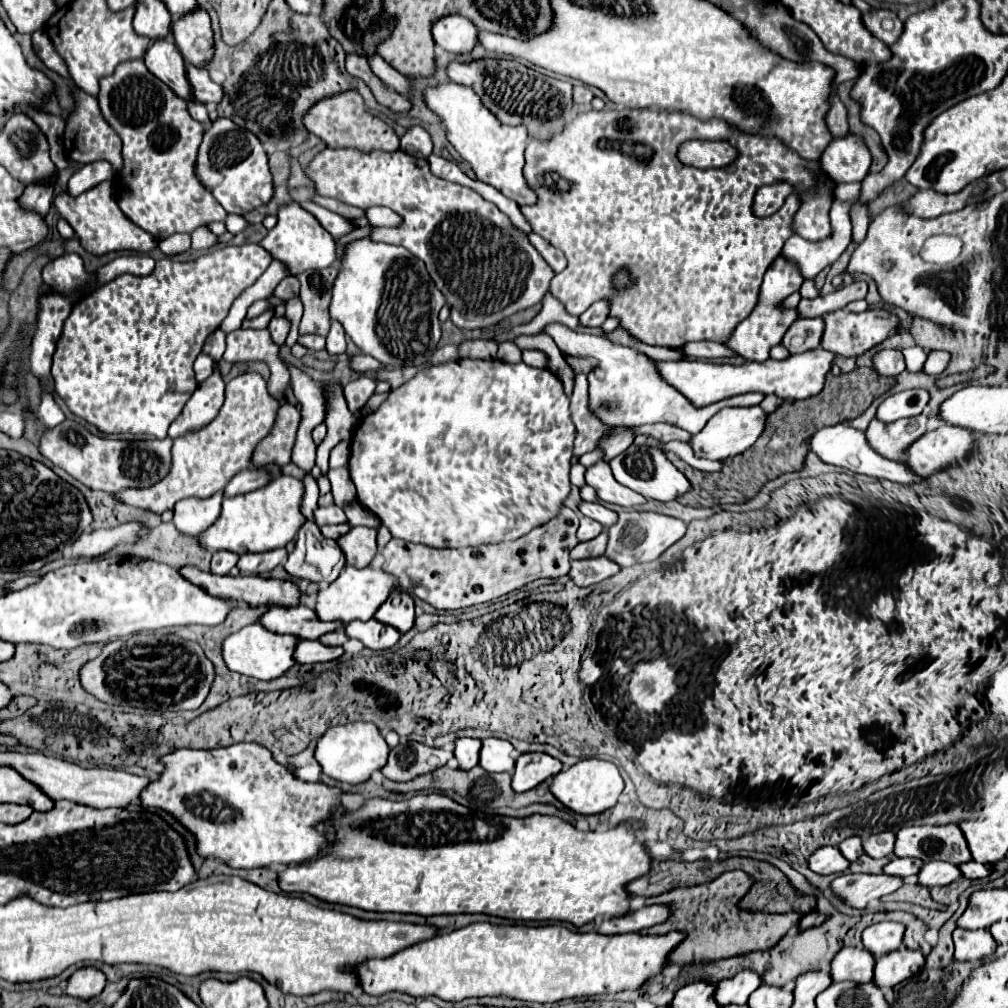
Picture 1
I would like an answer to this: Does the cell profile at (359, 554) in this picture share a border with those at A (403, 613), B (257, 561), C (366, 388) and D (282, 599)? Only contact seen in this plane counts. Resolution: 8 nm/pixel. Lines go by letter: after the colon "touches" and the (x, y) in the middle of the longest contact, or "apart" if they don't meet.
A: apart
B: apart
C: apart
D: apart

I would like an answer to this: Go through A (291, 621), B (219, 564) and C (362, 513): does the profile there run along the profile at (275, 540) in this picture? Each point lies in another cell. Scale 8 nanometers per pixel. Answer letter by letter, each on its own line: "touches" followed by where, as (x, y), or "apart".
A: apart
B: touches (227, 551)
C: apart

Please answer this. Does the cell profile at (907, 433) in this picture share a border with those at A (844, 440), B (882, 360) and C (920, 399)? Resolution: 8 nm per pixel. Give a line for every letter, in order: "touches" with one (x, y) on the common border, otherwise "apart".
A: touches (876, 451)
B: apart
C: touches (898, 419)

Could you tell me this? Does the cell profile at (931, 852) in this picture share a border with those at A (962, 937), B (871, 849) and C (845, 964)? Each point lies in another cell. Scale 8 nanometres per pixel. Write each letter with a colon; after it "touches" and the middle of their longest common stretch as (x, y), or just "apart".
A: apart
B: touches (894, 844)
C: apart

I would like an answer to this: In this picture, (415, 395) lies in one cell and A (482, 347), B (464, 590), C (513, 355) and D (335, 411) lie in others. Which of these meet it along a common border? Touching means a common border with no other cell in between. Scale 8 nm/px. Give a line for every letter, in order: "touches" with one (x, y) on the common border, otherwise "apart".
A: touches (478, 358)
B: touches (480, 545)
C: touches (507, 362)
D: touches (355, 429)

